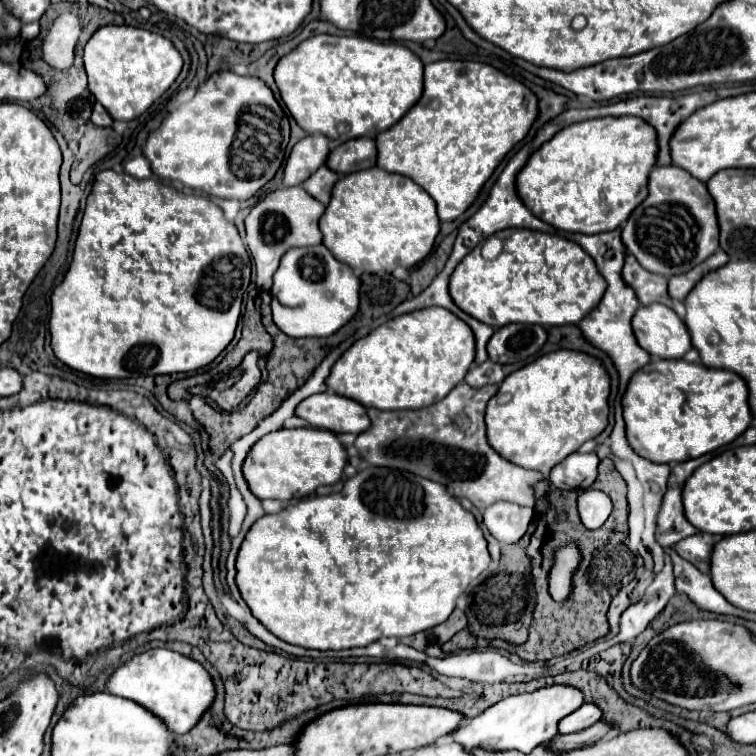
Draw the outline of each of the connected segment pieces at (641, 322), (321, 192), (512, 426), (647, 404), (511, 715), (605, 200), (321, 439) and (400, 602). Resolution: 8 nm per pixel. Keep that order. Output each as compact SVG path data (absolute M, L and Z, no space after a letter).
M664 304L640 306L632 318L632 328L638 344L650 356L682 358L692 348L682 318Z
M320 166L308 180L304 180L302 188L312 198L316 198L318 202L322 202L326 206L330 202L330 192L332 192L332 186L336 184L336 180L338 180L336 172L330 172L328 166Z
M556 350L538 360L526 364L524 368L512 372L498 388L498 392L490 398L486 408L486 438L492 450L496 450L502 458L510 460L516 466L538 470L544 476L560 464L566 456L578 450L586 440L596 438L608 424L608 394L610 394L610 378L602 364L582 352L574 350Z
M654 360L640 368L628 382L622 396L622 416L626 422L626 440L636 454L656 464L674 464L698 458L738 438L752 422L748 408L746 382L728 370L712 370L684 360Z
M546 686L530 694L518 694L518 696L508 696L494 706L486 708L482 714L464 720L452 734L450 738L460 744L468 754L476 748L482 748L486 752L506 752L506 750L518 750L522 754L532 752L536 746L542 742L550 740L552 736L558 734L556 726L558 722L580 708L584 704L584 696L580 694L578 688L572 686Z
M624 116L624 118L594 118L594 120L584 120L584 122L576 122L576 124L570 124L566 128L562 128L560 132L554 134L552 140L544 142L536 152L532 152L532 156L528 158L528 162L524 164L524 168L518 172L516 176L516 192L520 196L520 200L524 202L524 206L536 216L540 218L542 222L554 226L556 230L562 230L562 232L580 232L580 234L600 234L600 232L610 232L610 230L616 230L622 222L626 222L626 218L630 216L630 212L648 196L648 172L652 170L654 166L654 158L656 158L656 130L646 124L644 120L640 118L634 118L634 116Z
M294 428L276 430L262 436L248 452L242 464L242 474L256 498L292 500L314 492L318 486L338 482L342 478L344 466L346 450L338 442L336 434L318 428Z
M368 466L366 470L360 470L356 476L348 478L340 492L328 496L316 496L316 498L303 498L286 506L278 514L266 514L260 520L256 520L256 524L252 524L252 530L248 530L236 556L236 586L244 602L252 610L252 616L280 640L312 650L344 650L344 648L368 646L382 636L394 636L394 638L412 636L416 632L446 622L454 610L460 592L464 592L466 586L476 576L480 576L482 570L488 568L488 564L490 564L490 554L486 550L486 540L480 526L476 524L476 518L468 510L464 510L460 502L452 498L442 484L424 480L422 476L408 474L402 470L390 470L390 468L372 470Z

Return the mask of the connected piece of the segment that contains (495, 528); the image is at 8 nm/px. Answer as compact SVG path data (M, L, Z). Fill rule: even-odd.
M500 502L484 510L484 524L500 544L514 544L524 536L532 516L532 508Z

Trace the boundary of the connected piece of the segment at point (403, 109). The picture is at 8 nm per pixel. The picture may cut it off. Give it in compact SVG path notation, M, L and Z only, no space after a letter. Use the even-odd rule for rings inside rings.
M316 34L300 42L294 50L282 56L274 68L274 80L282 102L290 116L308 134L324 134L330 142L342 144L352 138L374 138L388 126L394 126L420 98L424 66L416 54L402 44L384 44L360 36L330 36Z

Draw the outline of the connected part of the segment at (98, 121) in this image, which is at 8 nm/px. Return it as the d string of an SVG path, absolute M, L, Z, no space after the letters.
M94 104L94 112L92 112L92 118L90 118L96 126L112 126L112 116L108 114L106 108L102 108L102 104Z

